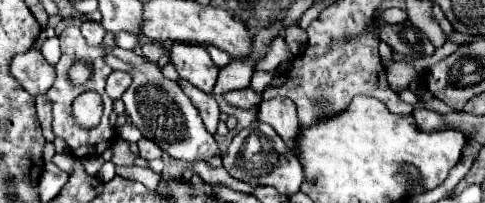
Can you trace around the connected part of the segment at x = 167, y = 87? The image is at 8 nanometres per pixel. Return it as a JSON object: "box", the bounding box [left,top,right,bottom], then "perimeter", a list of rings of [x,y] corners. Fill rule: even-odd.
{"box":[106,48,220,160],"perimeter":[[[110,48],[106,52],[106,60],[112,68],[124,70],[132,76],[132,86],[124,92],[122,100],[126,104],[126,114],[130,116],[132,124],[140,128],[144,138],[156,142],[164,152],[178,160],[210,160],[220,156],[218,144],[214,136],[204,128],[204,122],[194,104],[176,82],[164,78],[154,62],[148,62],[136,52],[124,48]]]}

